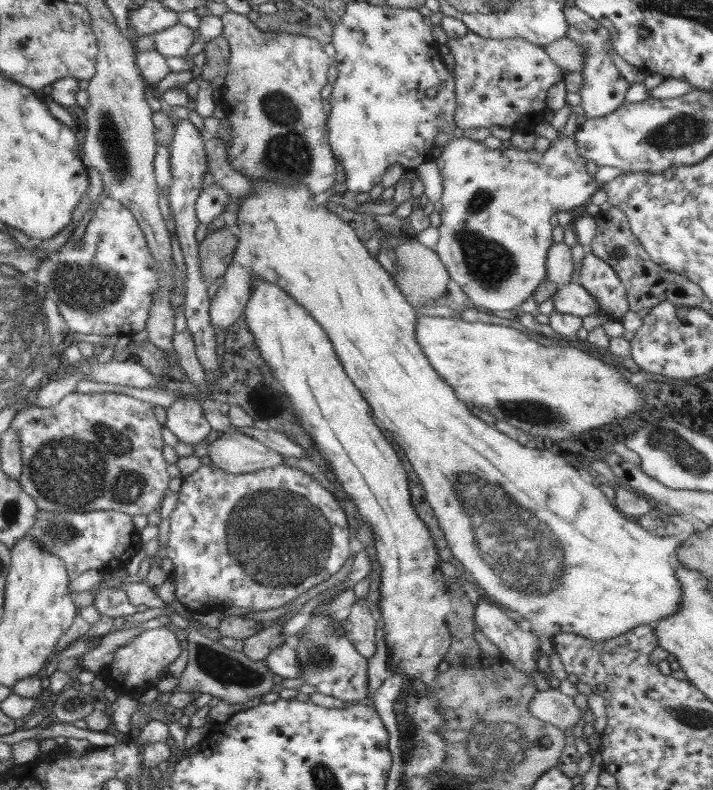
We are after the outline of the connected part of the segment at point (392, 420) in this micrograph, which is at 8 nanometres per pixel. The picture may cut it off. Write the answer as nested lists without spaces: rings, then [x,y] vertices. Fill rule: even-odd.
[[[252,182],[254,194],[246,196],[238,208],[237,224],[240,235],[237,236],[238,244],[233,253],[232,260],[229,262],[226,272],[223,274],[224,282],[219,286],[216,295],[210,300],[208,316],[214,330],[222,330],[225,334],[230,332],[228,328],[232,326],[244,313],[244,307],[253,294],[253,276],[257,276],[264,282],[275,284],[285,290],[300,307],[304,307],[308,314],[316,320],[328,335],[333,344],[335,353],[342,363],[348,378],[352,380],[354,386],[362,392],[362,396],[367,400],[370,408],[375,412],[377,421],[385,432],[390,433],[390,438],[396,441],[404,450],[406,459],[413,466],[420,484],[425,492],[426,502],[433,508],[433,513],[439,522],[439,527],[444,533],[446,547],[468,569],[470,576],[484,589],[485,596],[491,602],[500,606],[502,609],[514,610],[524,618],[526,626],[530,632],[536,635],[540,641],[540,649],[547,656],[553,650],[553,638],[557,632],[571,632],[579,634],[584,638],[596,641],[611,639],[615,636],[623,635],[635,626],[655,624],[667,616],[672,616],[681,601],[681,584],[676,578],[676,571],[673,565],[676,549],[681,545],[681,540],[674,537],[660,537],[650,534],[644,530],[637,522],[623,512],[620,512],[610,503],[607,491],[596,487],[591,483],[585,482],[580,473],[572,468],[570,463],[556,452],[540,450],[540,448],[527,448],[517,440],[506,436],[493,425],[486,424],[480,418],[475,417],[468,406],[462,402],[452,390],[449,384],[432,368],[426,355],[422,352],[422,347],[416,338],[416,323],[418,317],[414,307],[406,301],[406,296],[397,287],[392,274],[376,258],[367,252],[364,244],[356,237],[354,230],[347,222],[341,220],[336,214],[326,210],[323,205],[316,204],[314,196],[308,192],[308,187],[304,186],[278,186],[270,182]]]

